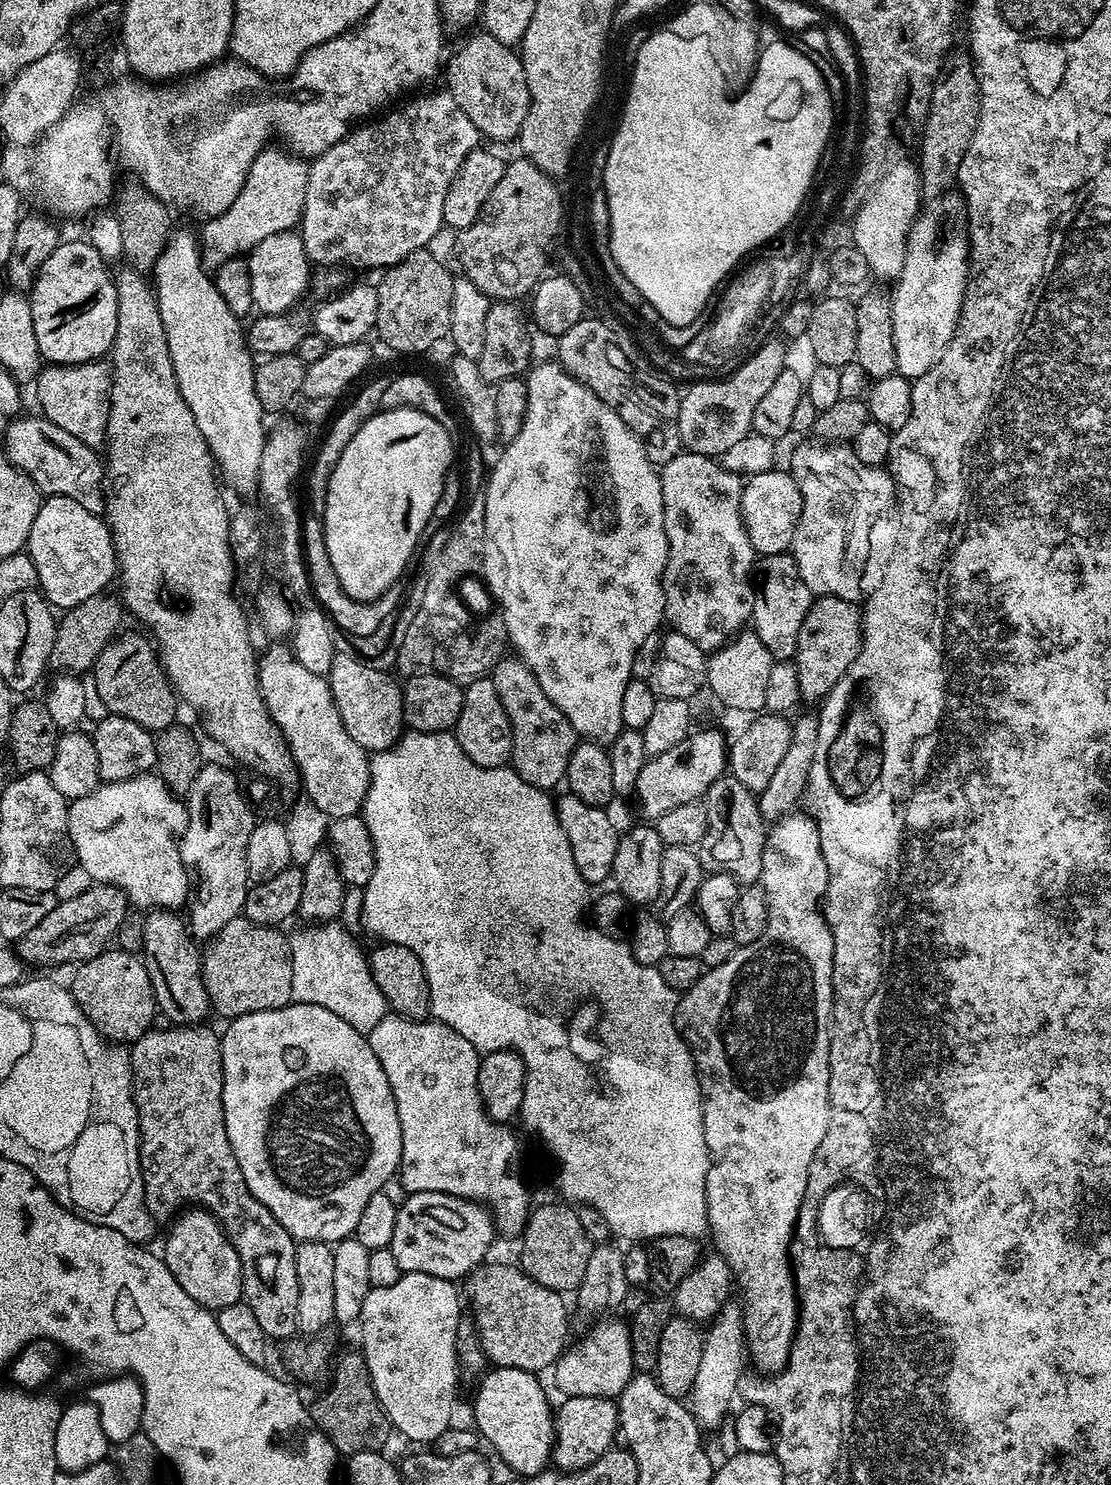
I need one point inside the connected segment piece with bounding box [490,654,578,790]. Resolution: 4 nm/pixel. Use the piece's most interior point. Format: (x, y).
(542, 739)

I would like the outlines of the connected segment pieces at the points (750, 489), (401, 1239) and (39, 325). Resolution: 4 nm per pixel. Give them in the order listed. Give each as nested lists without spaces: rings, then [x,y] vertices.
[[[778,471],[754,473],[742,484],[740,513],[746,526],[746,534],[752,543],[752,551],[760,556],[788,552],[792,547],[798,518],[802,514],[802,494],[798,490],[798,482],[794,482],[791,471]]]
[[[414,1192],[403,1205],[397,1207],[394,1222],[394,1238],[391,1250],[398,1258],[401,1273],[421,1272],[434,1274],[434,1278],[446,1278],[453,1282],[465,1279],[475,1268],[485,1263],[492,1236],[497,1235],[496,1225],[489,1209],[475,1200],[463,1200],[460,1196],[451,1196],[445,1192]]]
[[[65,239],[46,258],[30,289],[34,338],[38,338],[38,350],[49,365],[91,364],[107,357],[112,351],[118,326],[118,294],[116,282],[109,265],[99,256],[99,251],[87,239]]]

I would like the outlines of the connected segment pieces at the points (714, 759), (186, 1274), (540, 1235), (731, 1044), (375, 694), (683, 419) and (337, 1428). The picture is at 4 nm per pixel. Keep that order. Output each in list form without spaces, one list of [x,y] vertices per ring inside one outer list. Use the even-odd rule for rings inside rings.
[[[714,729],[705,732],[689,731],[688,737],[678,746],[670,746],[657,756],[649,756],[644,761],[642,770],[636,779],[634,800],[640,803],[640,812],[645,821],[654,822],[666,810],[674,810],[674,806],[682,806],[686,802],[694,802],[707,796],[710,786],[718,777],[725,775],[728,766],[729,741]]]
[[[184,1210],[168,1226],[162,1259],[170,1274],[178,1278],[178,1286],[182,1286],[182,1290],[186,1290],[194,1302],[209,1310],[241,1303],[244,1294],[242,1262],[238,1258],[238,1250],[234,1250],[229,1242],[224,1227],[212,1214],[203,1210]]]
[[[567,1203],[540,1204],[531,1209],[524,1230],[519,1237],[518,1267],[534,1282],[561,1294],[572,1294],[580,1287],[586,1264],[594,1247],[592,1239],[582,1230],[576,1208]]]
[[[796,810],[775,821],[767,829],[762,854],[762,883],[766,890],[768,903],[768,921],[762,938],[753,944],[737,947],[736,952],[726,962],[716,968],[709,968],[701,975],[696,985],[683,993],[676,1002],[676,1029],[687,1042],[692,1052],[692,1060],[696,1063],[696,1077],[700,1083],[700,1094],[704,1101],[704,1133],[706,1146],[710,1153],[710,1163],[706,1174],[706,1206],[708,1207],[708,1226],[710,1237],[716,1243],[715,1251],[728,1263],[734,1273],[735,1283],[739,1286],[739,1303],[744,1314],[744,1342],[747,1355],[757,1364],[764,1374],[780,1372],[788,1364],[788,1355],[792,1349],[792,1339],[796,1336],[798,1323],[798,1297],[796,1294],[796,1277],[790,1263],[790,1245],[792,1233],[796,1230],[796,1219],[800,1209],[805,1207],[808,1191],[808,1175],[810,1162],[814,1162],[814,1154],[818,1146],[822,1146],[822,1138],[826,1138],[826,1130],[830,1126],[830,1042],[832,1041],[832,963],[834,962],[834,938],[830,934],[830,926],[824,921],[822,901],[828,885],[826,858],[822,858],[822,846],[818,838],[816,821],[807,811]]]
[[[337,651],[326,677],[334,706],[338,706],[338,718],[342,718],[346,734],[350,734],[350,738],[354,738],[354,742],[358,742],[358,746],[362,746],[365,752],[384,752],[400,739],[406,728],[401,681],[396,681],[395,675],[387,676],[380,668],[371,668],[368,665],[371,663],[349,652]]]
[[[765,339],[758,351],[753,352],[740,367],[723,378],[687,385],[688,393],[685,391],[681,395],[678,410],[678,434],[683,451],[720,458],[726,450],[749,436],[758,401],[766,395],[766,390],[770,390],[770,385],[786,367],[785,341],[780,340]]]
[[[363,1351],[344,1352],[341,1356],[339,1353],[335,1357],[328,1386],[317,1398],[316,1405],[311,1405],[310,1411],[316,1427],[322,1429],[326,1438],[336,1447],[337,1453],[350,1457],[359,1452],[383,1449],[383,1444],[387,1442],[388,1435],[393,1435],[394,1429],[374,1394]]]

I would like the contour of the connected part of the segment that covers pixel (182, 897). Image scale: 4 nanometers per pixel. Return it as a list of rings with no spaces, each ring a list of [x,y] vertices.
[[[155,771],[143,772],[140,776],[126,778],[122,782],[104,782],[95,788],[90,794],[82,798],[71,801],[68,806],[68,833],[70,842],[76,851],[76,864],[90,874],[92,881],[98,884],[112,884],[115,888],[120,888],[128,895],[129,905],[135,906],[140,910],[155,910],[166,908],[169,910],[180,910],[185,907],[186,901],[190,896],[190,873],[182,862],[180,853],[180,839],[184,837],[184,831],[188,825],[188,809],[185,801],[179,795],[176,795],[164,784],[163,778],[157,775]]]

